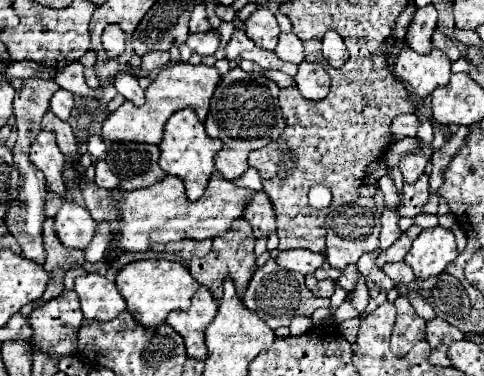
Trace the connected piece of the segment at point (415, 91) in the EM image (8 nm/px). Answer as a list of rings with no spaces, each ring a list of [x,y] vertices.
[[[402,48],[392,74],[406,88],[408,102],[416,108],[418,102],[430,96],[436,86],[448,84],[450,64],[448,56],[436,48],[426,56],[416,54],[412,48]]]

